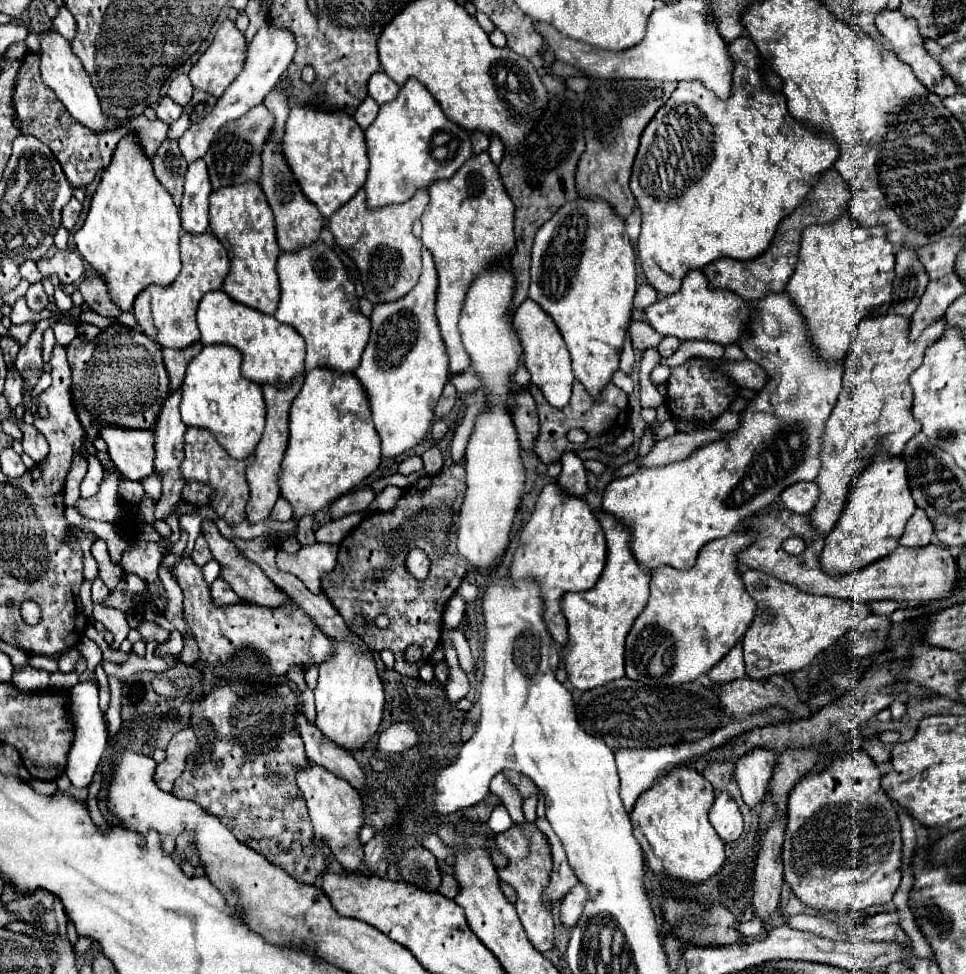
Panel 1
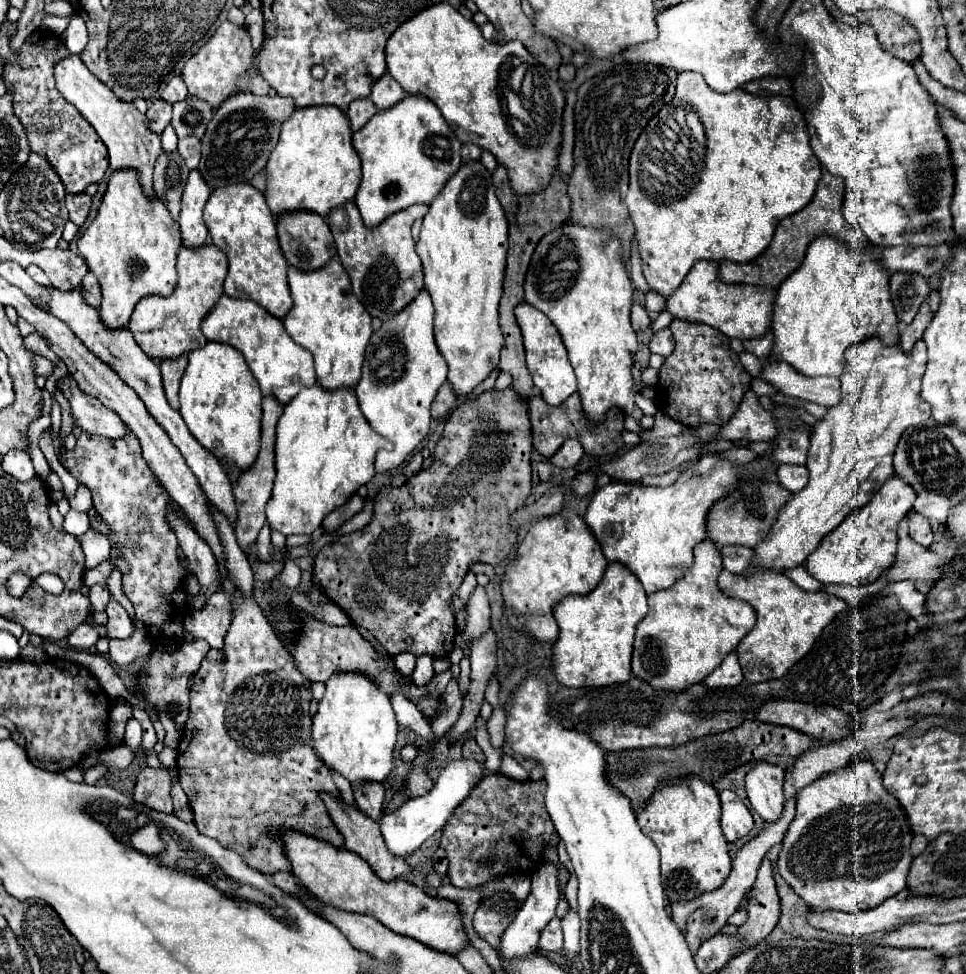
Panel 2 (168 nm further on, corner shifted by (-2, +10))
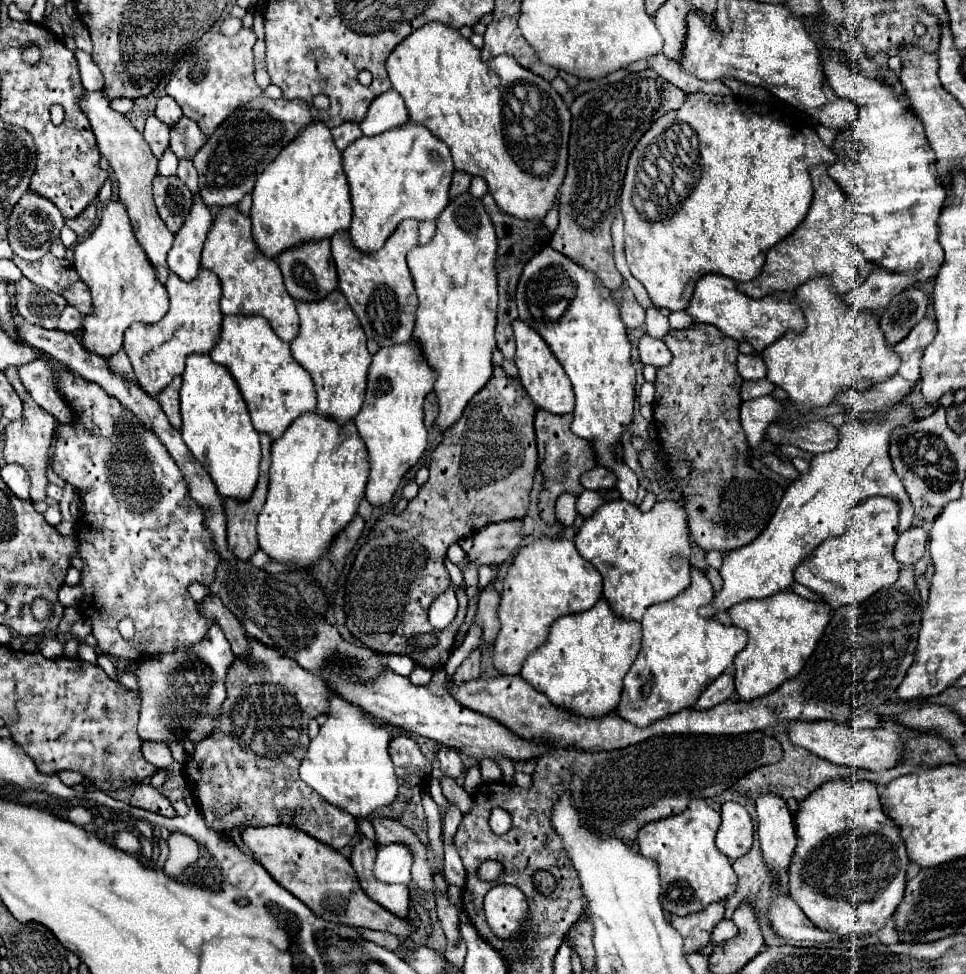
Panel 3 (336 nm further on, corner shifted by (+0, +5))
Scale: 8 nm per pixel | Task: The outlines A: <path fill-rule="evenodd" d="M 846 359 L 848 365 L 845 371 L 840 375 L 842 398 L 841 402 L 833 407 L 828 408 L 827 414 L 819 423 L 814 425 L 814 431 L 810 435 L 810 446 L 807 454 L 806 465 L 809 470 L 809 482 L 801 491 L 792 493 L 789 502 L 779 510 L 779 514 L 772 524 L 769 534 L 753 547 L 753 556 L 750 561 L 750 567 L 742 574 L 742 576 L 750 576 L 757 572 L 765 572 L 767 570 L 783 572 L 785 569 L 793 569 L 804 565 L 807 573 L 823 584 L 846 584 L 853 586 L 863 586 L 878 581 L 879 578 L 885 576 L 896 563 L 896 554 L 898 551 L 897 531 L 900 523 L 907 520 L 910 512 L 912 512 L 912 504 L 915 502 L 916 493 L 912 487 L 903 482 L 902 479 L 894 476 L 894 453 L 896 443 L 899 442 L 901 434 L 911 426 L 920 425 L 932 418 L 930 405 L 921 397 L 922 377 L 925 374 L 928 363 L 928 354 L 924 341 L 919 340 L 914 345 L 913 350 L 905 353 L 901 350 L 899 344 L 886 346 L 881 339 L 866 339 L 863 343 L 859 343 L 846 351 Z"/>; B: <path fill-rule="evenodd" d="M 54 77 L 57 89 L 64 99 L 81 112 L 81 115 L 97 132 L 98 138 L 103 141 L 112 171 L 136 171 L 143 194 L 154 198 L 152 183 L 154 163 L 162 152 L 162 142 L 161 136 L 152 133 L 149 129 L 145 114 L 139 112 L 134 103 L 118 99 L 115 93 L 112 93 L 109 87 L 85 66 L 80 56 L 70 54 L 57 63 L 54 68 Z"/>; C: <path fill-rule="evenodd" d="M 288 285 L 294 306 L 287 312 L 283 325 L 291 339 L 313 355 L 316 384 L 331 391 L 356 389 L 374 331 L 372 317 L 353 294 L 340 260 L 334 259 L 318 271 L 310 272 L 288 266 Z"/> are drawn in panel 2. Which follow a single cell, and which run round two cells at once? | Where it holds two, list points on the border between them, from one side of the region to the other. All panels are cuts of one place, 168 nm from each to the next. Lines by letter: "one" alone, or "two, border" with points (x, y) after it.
A: two, border (893, 476), (865, 504), (853, 510), (832, 529), (806, 557), (804, 564)
B: one
C: one

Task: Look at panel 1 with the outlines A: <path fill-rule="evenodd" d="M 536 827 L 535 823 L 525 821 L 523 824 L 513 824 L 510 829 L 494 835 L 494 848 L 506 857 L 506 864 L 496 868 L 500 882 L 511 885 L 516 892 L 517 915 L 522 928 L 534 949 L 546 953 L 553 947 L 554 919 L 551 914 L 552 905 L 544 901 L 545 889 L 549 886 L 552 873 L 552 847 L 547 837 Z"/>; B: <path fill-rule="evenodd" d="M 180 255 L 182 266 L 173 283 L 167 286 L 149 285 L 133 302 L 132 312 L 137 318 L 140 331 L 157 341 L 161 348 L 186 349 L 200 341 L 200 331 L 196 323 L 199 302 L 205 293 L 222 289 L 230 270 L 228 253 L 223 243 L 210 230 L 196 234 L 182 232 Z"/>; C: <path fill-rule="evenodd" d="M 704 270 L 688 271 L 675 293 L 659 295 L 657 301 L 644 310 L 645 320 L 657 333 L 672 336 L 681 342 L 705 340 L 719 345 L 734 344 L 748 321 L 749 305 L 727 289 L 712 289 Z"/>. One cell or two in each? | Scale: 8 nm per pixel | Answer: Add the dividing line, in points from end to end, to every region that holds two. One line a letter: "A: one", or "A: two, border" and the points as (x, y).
A: one
B: one
C: one

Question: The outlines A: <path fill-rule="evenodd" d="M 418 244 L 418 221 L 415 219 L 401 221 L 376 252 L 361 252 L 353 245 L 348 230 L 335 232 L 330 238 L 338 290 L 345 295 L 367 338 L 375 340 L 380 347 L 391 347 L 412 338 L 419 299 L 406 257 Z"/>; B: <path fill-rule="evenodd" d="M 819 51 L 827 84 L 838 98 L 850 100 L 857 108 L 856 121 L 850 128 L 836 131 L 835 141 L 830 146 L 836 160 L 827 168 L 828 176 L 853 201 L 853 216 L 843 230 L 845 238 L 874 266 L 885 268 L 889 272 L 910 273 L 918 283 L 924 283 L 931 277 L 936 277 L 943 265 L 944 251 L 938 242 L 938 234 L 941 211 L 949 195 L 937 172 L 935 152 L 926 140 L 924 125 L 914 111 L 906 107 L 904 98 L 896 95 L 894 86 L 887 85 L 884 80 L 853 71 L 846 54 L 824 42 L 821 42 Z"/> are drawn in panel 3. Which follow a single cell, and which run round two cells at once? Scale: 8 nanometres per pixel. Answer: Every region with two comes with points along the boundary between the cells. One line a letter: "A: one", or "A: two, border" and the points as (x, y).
A: one
B: one

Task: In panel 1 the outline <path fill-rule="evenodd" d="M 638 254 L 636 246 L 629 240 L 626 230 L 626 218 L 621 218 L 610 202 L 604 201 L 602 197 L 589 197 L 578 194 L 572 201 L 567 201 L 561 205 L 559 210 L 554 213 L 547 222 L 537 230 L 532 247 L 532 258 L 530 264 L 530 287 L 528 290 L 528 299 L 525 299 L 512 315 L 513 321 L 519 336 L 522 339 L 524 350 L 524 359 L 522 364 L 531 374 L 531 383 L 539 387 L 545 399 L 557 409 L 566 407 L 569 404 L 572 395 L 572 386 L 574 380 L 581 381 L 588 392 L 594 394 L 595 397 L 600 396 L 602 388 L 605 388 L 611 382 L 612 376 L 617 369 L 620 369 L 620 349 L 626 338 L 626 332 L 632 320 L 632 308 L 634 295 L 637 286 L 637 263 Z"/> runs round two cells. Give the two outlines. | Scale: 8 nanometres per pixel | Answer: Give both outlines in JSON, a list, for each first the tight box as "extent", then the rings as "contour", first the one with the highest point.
[{"extent":[528,194,637,397],"contour":[[[578,194],[572,201],[561,205],[553,217],[541,225],[534,238],[528,298],[551,316],[569,349],[576,380],[581,381],[595,397],[600,396],[602,388],[620,369],[620,349],[632,320],[637,260],[636,246],[627,236],[626,218],[621,218],[610,202],[602,197]]]},{"extent":[512,298,576,409],"contour":[[[528,298],[517,307],[512,315],[519,336],[522,339],[524,359],[522,364],[531,374],[531,383],[539,387],[545,399],[557,409],[566,407],[572,395],[572,386],[576,380],[569,349],[555,325],[551,316],[548,316],[541,305]]]}]

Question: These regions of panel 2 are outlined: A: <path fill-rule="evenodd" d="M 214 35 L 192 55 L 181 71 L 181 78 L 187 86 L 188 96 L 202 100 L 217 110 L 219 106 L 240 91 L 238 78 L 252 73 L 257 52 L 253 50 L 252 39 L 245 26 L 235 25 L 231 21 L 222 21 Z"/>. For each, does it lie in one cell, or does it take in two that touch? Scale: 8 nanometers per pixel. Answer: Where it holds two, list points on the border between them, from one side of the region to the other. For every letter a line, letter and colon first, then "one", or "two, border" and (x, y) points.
A: one

